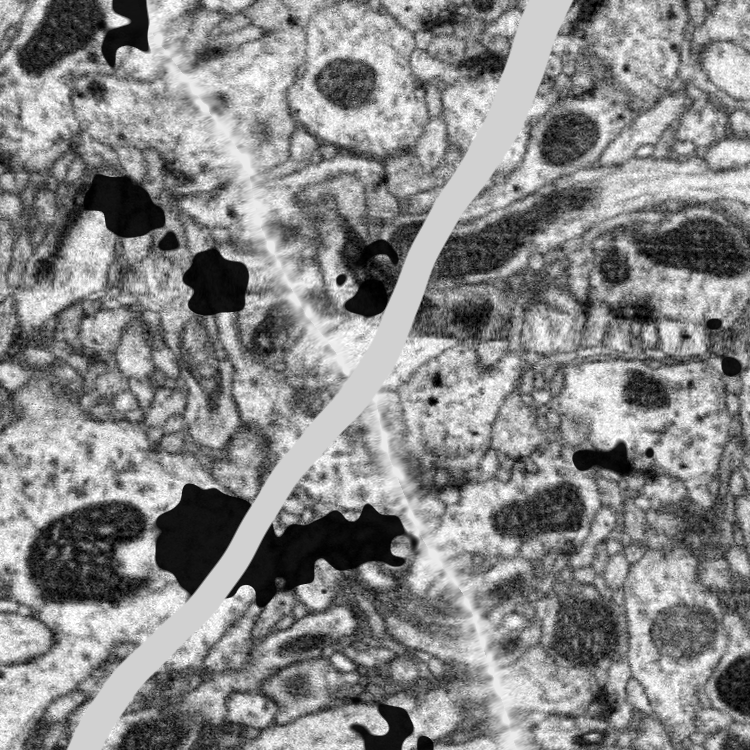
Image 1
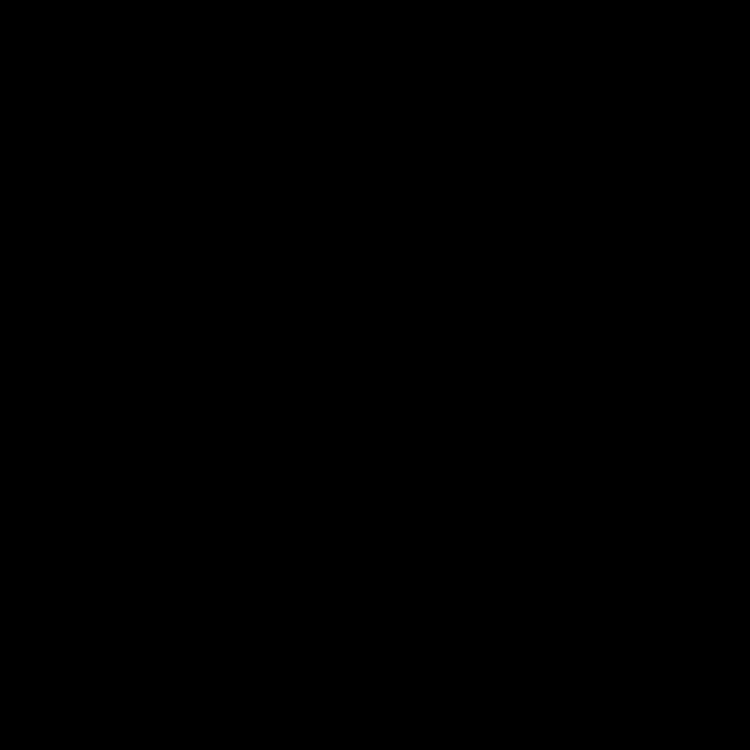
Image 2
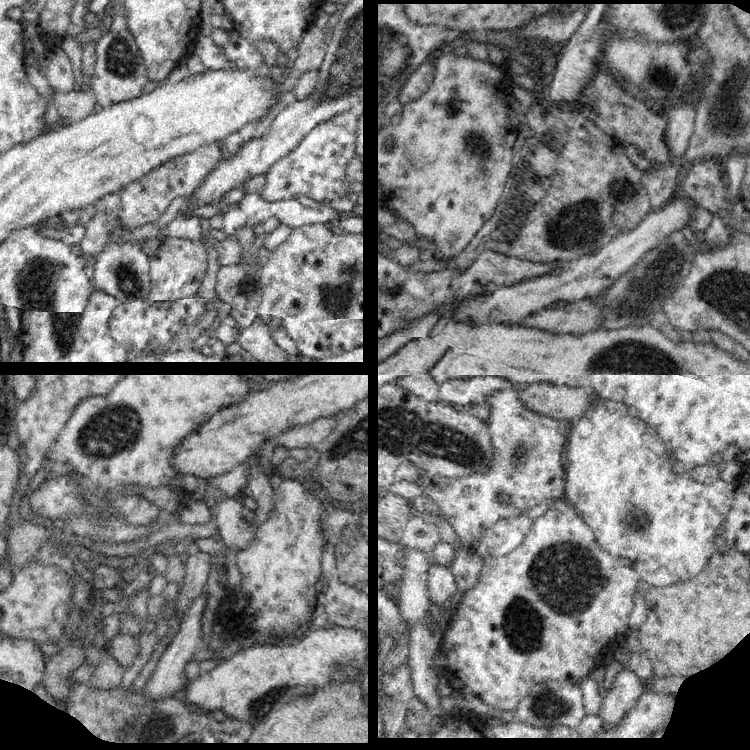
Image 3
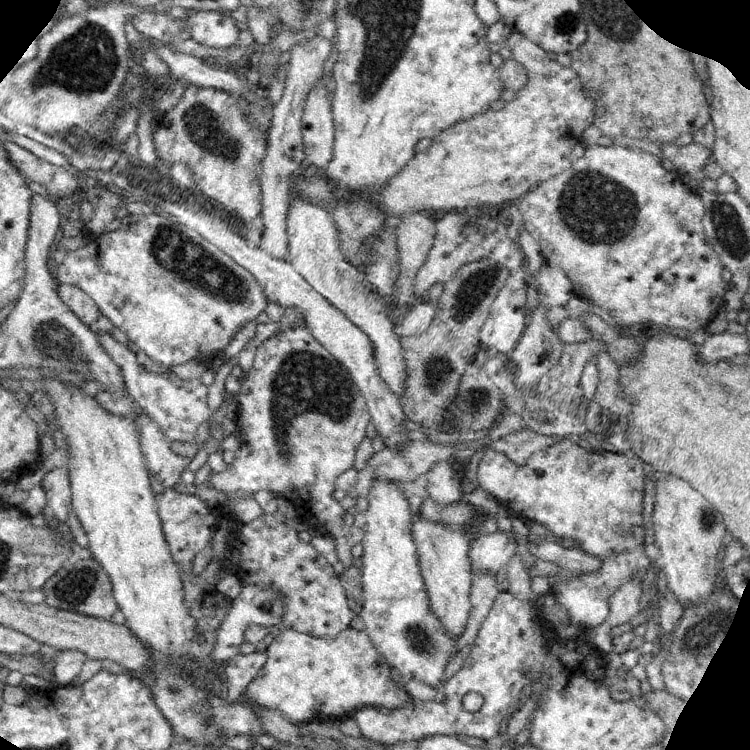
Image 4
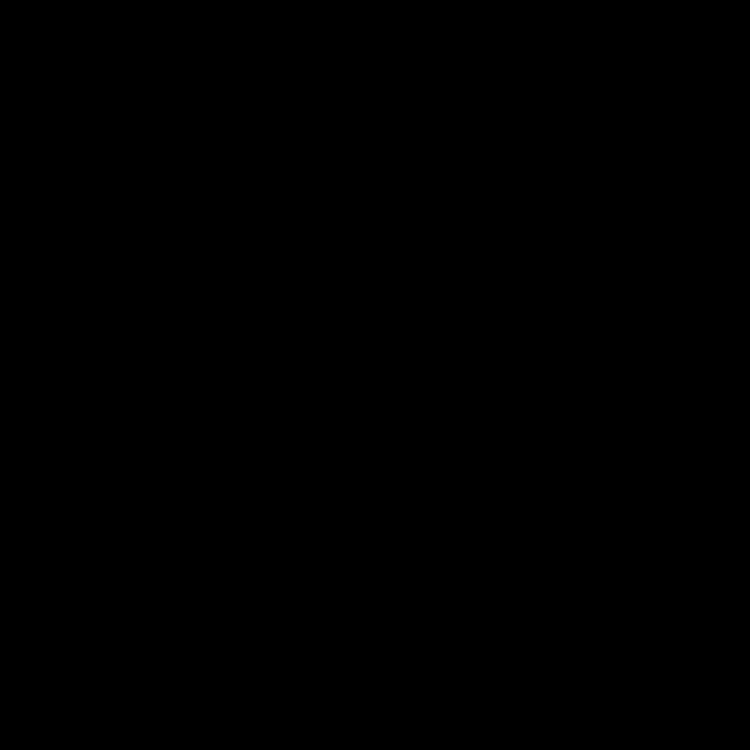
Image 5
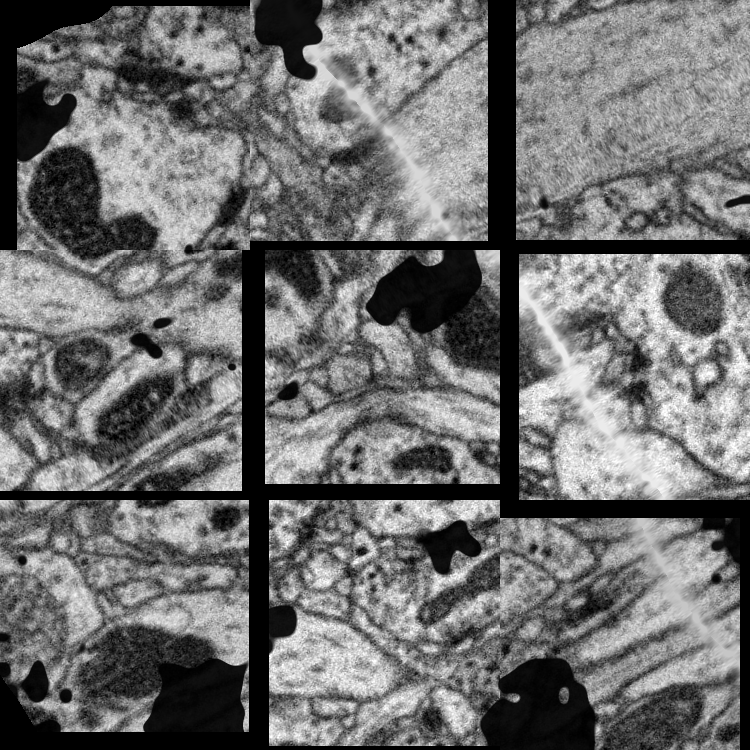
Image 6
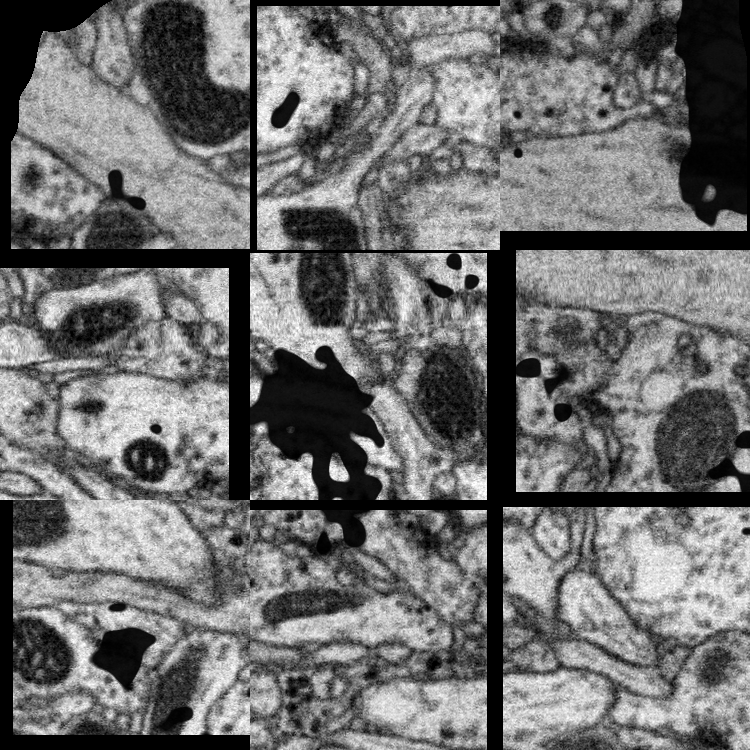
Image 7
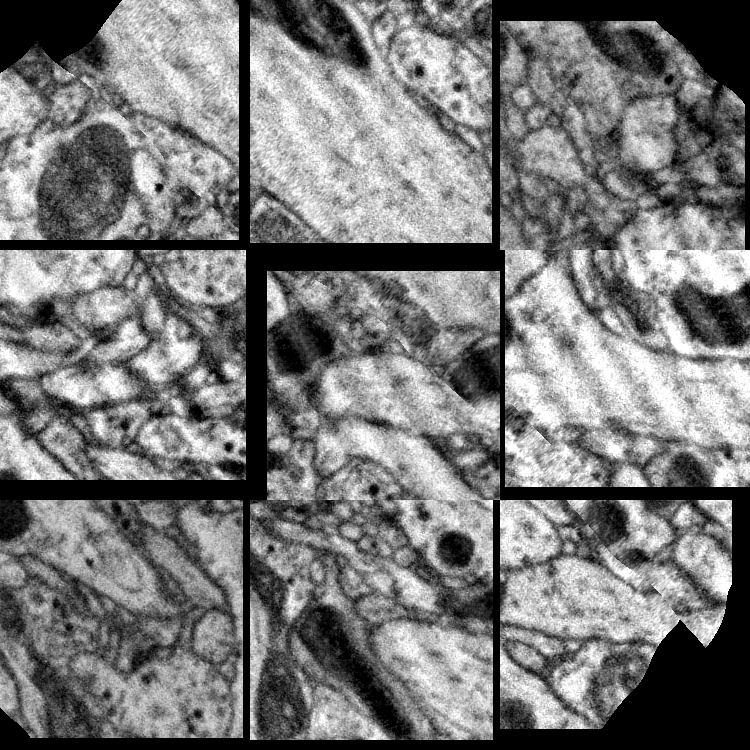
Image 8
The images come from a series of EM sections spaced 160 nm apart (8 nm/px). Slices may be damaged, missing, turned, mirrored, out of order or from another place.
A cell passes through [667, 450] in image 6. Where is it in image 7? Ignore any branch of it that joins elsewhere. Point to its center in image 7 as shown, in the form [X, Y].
[584, 603]

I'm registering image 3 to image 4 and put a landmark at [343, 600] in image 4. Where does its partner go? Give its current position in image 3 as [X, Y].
[150, 340]

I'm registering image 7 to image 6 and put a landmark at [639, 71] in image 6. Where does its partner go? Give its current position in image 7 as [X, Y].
[729, 218]

